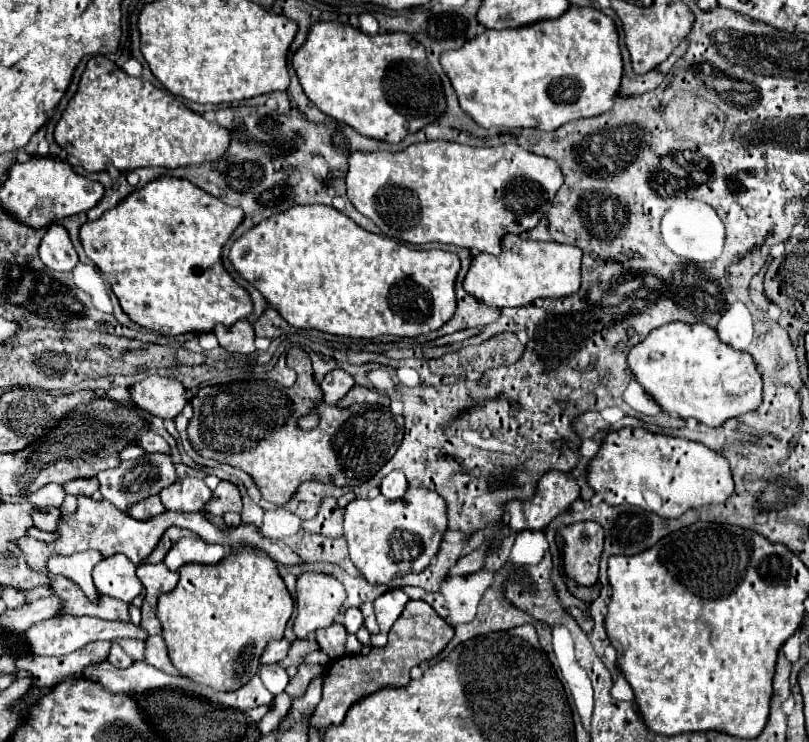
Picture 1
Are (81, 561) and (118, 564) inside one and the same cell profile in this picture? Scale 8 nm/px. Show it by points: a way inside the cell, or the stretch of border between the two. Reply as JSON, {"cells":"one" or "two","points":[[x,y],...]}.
{"cells":"two","points":[[99,595],[94,586],[91,571],[105,557]]}

